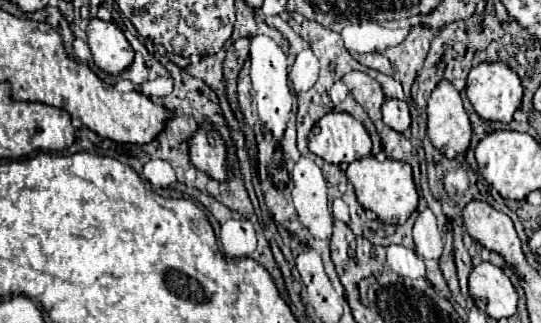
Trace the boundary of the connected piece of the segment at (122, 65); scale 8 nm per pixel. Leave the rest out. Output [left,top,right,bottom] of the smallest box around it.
[87,19,133,75]

